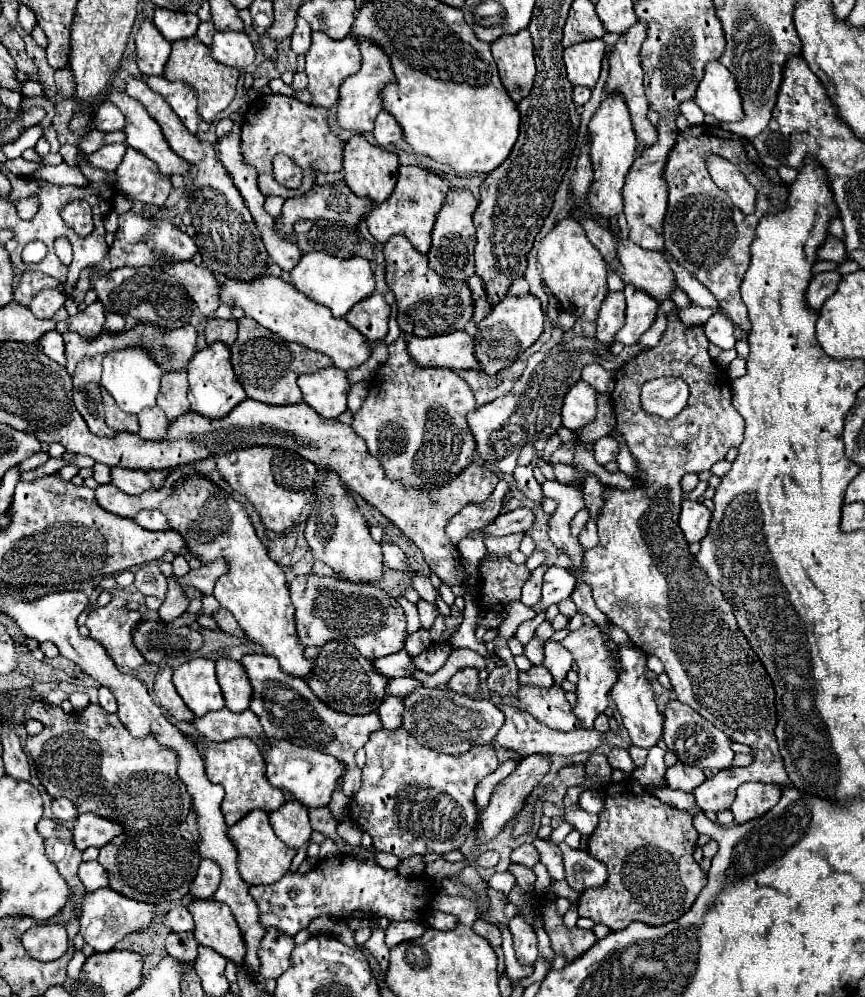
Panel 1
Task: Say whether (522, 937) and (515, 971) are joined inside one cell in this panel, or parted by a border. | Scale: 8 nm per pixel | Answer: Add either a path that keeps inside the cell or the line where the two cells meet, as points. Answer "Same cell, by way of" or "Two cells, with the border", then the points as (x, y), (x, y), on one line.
Two cells, with the border (508, 925), (509, 931), (511, 931), (511, 935), (513, 935), (513, 945), (515, 947), (515, 953), (517, 955), (517, 958), (525, 966), (533, 966)

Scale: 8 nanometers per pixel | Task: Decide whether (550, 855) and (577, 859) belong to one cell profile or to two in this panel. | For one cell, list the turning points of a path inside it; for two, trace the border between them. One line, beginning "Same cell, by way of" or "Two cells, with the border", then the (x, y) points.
Two cells, with the border (558, 845), (562, 853), (562, 859), (564, 863), (565, 880)

